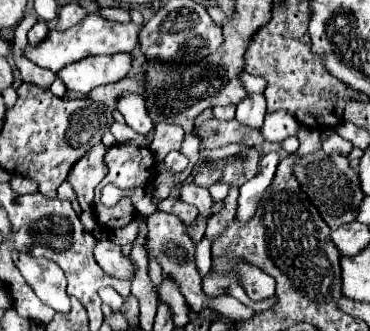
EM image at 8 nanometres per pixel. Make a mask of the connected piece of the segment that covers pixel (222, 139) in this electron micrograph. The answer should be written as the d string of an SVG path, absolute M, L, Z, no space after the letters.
M215 118L203 122L201 126L195 126L195 134L203 140L205 148L221 148L231 142L243 142L247 146L261 146L265 142L259 128L251 128L241 124L239 120L231 122L219 122Z

